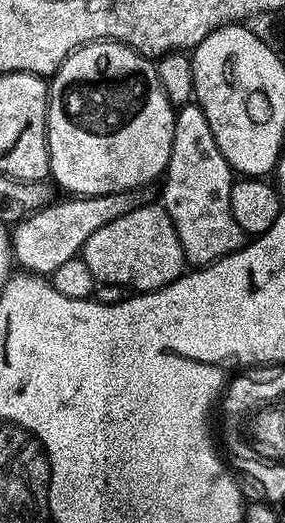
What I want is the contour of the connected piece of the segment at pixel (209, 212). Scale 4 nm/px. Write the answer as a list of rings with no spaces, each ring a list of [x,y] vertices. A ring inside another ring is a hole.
[[[198,103],[178,106],[171,161],[161,181],[161,204],[169,219],[173,219],[177,239],[181,239],[187,265],[191,267],[211,265],[217,259],[242,249],[245,244],[245,234],[241,227],[237,227],[237,219],[233,219],[229,203],[230,184],[219,185],[219,165],[226,166],[227,160],[225,155],[221,155],[221,147],[217,147],[217,139],[213,139],[205,111]]]

